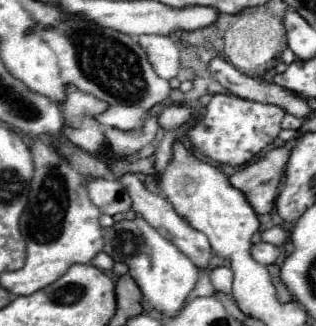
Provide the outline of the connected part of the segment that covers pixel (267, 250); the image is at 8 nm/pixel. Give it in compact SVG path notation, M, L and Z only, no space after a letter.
M259 242L259 244L253 244L253 246L251 246L251 256L253 256L259 264L267 266L267 264L277 262L277 258L279 258L279 248L273 246L273 244L267 244L267 242Z

